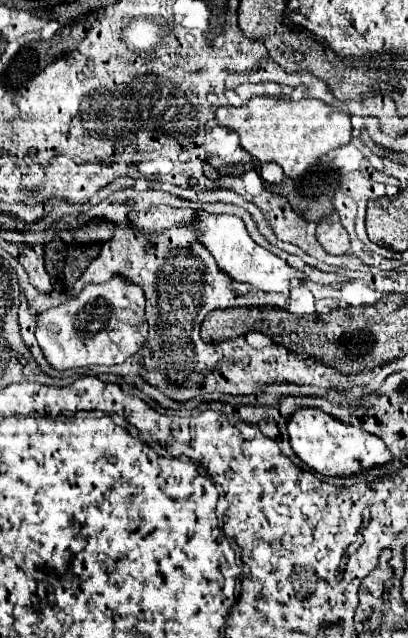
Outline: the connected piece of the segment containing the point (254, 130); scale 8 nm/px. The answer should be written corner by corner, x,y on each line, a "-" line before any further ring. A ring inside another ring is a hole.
256,96
242,104
240,108
234,106
220,106
216,110
216,118
222,126
236,130
240,134
240,144
244,150
248,150
252,156
256,156
260,162
276,162
284,168
284,174
294,178
294,174
302,174
306,168
310,168
320,156
328,154
330,150
344,146
352,138
352,124
350,116
332,110
322,100
290,100
290,98
272,98
272,96

